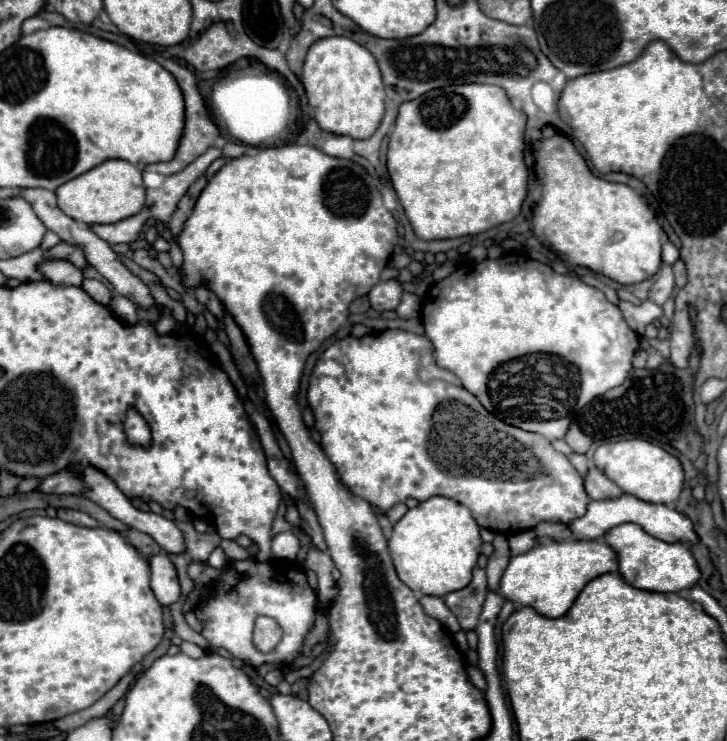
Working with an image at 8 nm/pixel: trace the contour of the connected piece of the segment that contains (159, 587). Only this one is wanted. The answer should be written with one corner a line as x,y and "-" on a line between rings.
157,554
149,558
149,568
151,568
151,590
155,598
163,604
169,606
179,600
181,588
177,580
177,572
173,562
167,558
167,554

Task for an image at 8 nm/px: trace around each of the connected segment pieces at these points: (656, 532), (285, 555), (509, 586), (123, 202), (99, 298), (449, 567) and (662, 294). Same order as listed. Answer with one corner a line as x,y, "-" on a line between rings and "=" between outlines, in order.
623,494
621,498
617,500
591,500
589,508
587,508
587,514
579,520
573,520
569,522
569,528
575,536
587,536
587,538
599,538
603,536
609,528
613,526
619,526
623,522
635,522
639,526
645,528
645,532
649,532
651,536
659,538
659,540
665,540
665,542
697,542
697,534
693,530
693,524
691,520
677,512
675,508
671,506
665,506
665,504
649,504
649,502
643,502
635,496
629,496
629,494
=
281,532
273,538
271,556
277,560
295,560
299,552
299,540
291,532
=
571,538
565,542
547,542
511,558
501,576
499,592
505,600
529,606
541,616
559,618
571,608
589,580
607,572
617,572
617,556
603,540
=
105,160
103,164
91,168
89,172
61,184
57,190
59,208
77,222
83,224
113,224
115,220
123,220
133,216
143,208
145,188
141,180
141,168
127,160
=
85,280
85,282
83,282
83,290
85,290
97,304
103,304
103,306
107,306
107,304
111,302
111,298
113,298
113,292
111,292
103,282
99,282
99,280
=
433,496
411,508
393,528
389,552
397,576
413,590
431,596
445,596
471,582
471,572
481,550
479,526
471,512
445,496
=
663,264
661,270
657,272
655,276
655,284
651,286
649,290
649,300
663,306
665,300
671,296
673,292
673,286
675,286
675,280
673,280
673,270
669,264

